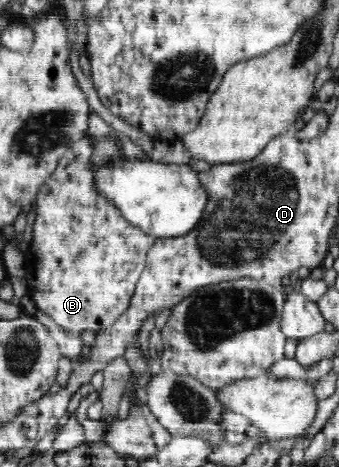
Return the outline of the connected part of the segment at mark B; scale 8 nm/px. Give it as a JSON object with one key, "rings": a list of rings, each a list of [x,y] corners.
{"rings":[[[77,141],[67,148],[51,180],[37,194],[33,242],[23,254],[25,279],[36,308],[51,316],[75,337],[79,337],[84,330],[98,332],[117,322],[129,306],[129,300],[137,288],[137,281],[145,270],[146,254],[157,240],[130,225],[113,204],[98,196],[93,184],[93,152],[94,147],[90,141]]]}

